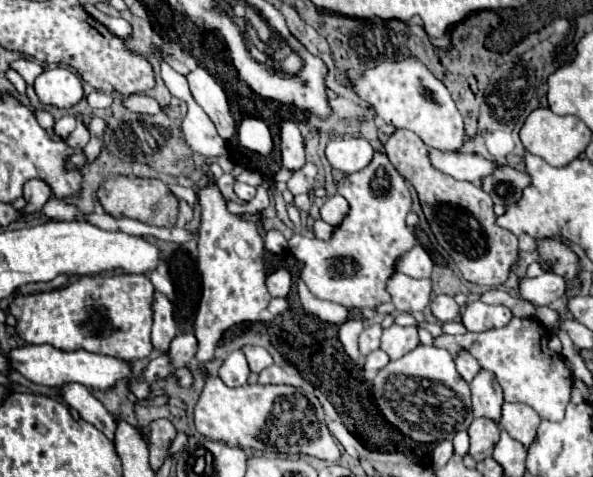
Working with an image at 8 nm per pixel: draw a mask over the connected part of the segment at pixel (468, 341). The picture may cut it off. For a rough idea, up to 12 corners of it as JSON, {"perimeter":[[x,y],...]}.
{"perimeter":[[538,319],[438,335],[496,375],[504,401],[564,419],[572,371]]}

